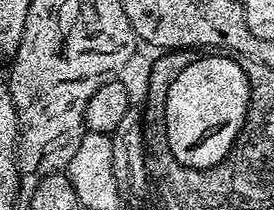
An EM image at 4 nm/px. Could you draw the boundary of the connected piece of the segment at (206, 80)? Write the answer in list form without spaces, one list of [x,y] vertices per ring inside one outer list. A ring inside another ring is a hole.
[[[231,55],[196,56],[183,71],[174,79],[169,87],[169,95],[165,101],[165,123],[167,124],[167,142],[173,155],[185,167],[208,169],[221,159],[233,147],[237,135],[242,131],[247,121],[249,99],[249,83],[245,79],[245,71],[237,64]]]

